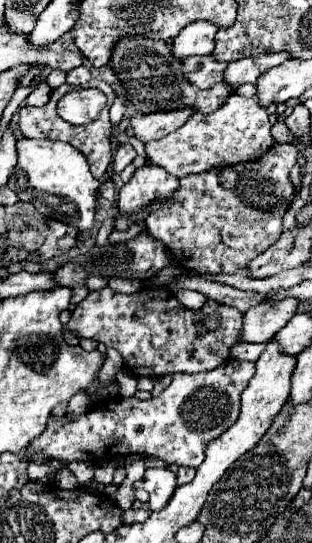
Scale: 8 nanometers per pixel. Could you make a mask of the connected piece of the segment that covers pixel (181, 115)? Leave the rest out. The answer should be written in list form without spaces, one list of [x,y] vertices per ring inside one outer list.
[[[177,109],[177,111],[149,113],[149,115],[141,115],[141,117],[133,117],[129,121],[129,127],[133,131],[131,137],[137,137],[143,143],[161,139],[167,133],[181,127],[191,115],[193,115],[193,111],[189,111],[189,109]]]

